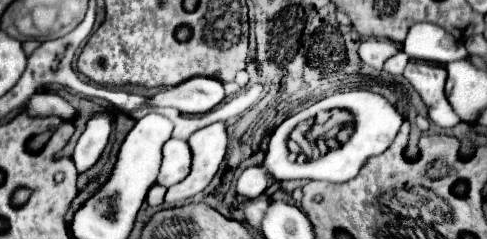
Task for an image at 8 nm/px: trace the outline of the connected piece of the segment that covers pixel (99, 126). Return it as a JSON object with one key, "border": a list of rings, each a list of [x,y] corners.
{"border":[[[112,110],[94,112],[88,118],[86,130],[80,136],[76,150],[74,150],[74,156],[72,156],[78,172],[86,172],[88,168],[92,168],[96,164],[96,160],[100,158],[102,150],[108,144],[108,136],[112,132],[114,120],[116,120],[116,114]]]}

